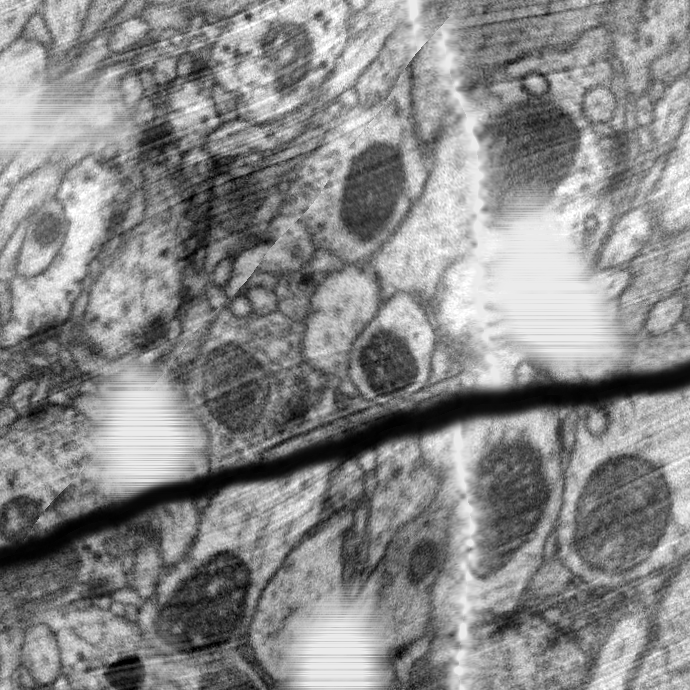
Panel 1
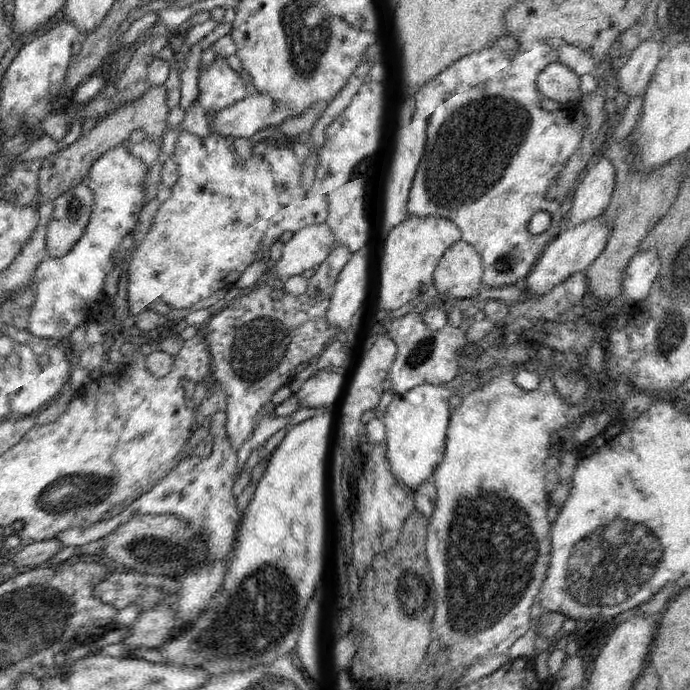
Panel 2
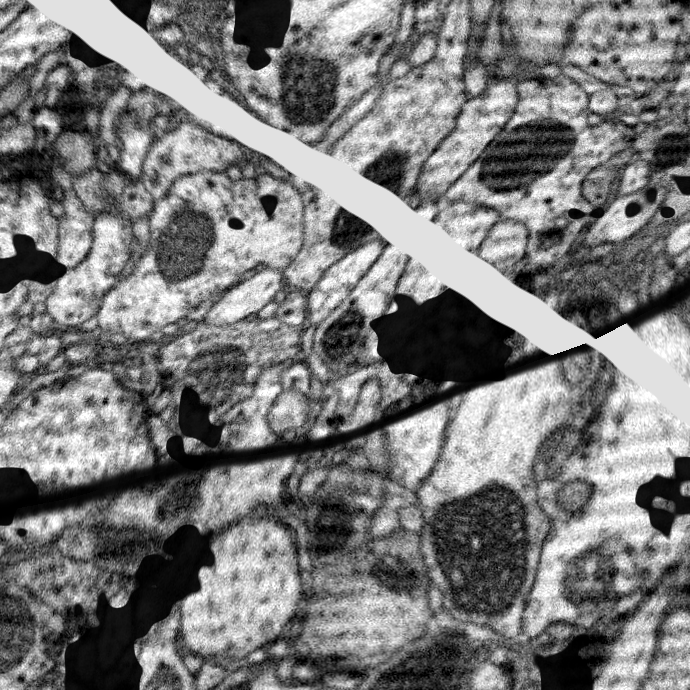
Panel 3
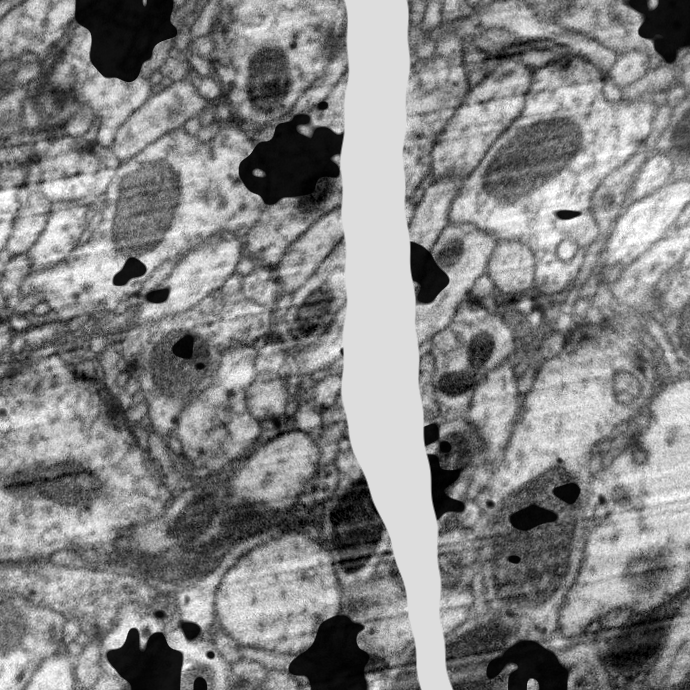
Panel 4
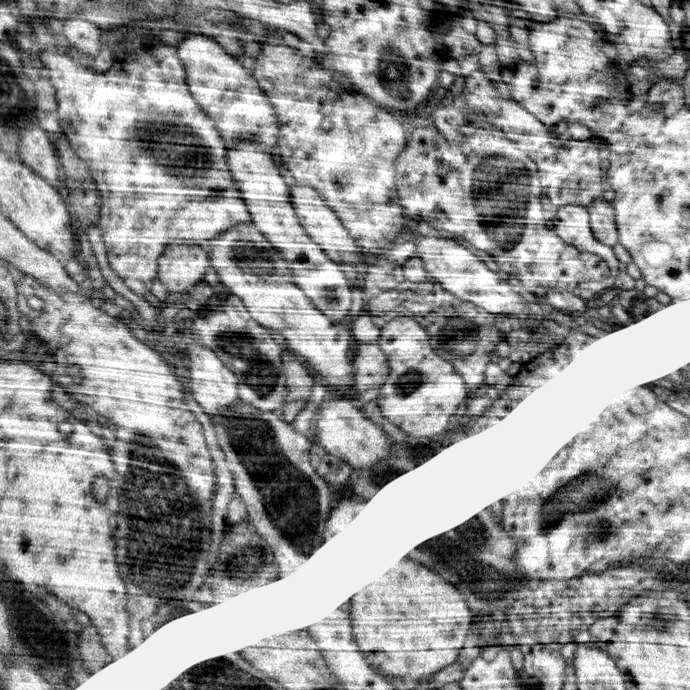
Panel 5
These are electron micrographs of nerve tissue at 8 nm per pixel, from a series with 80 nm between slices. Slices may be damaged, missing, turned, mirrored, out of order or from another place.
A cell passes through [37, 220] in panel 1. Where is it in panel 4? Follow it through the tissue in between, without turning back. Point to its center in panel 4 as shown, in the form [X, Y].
[31, 219]

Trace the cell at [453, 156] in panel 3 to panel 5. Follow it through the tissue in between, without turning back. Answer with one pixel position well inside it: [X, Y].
[231, 95]

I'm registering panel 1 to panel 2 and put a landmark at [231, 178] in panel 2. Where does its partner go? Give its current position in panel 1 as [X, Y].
[196, 194]

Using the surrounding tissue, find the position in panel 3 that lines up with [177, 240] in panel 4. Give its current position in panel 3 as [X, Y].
[220, 272]

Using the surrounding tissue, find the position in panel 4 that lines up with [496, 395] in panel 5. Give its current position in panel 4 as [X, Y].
[139, 430]

